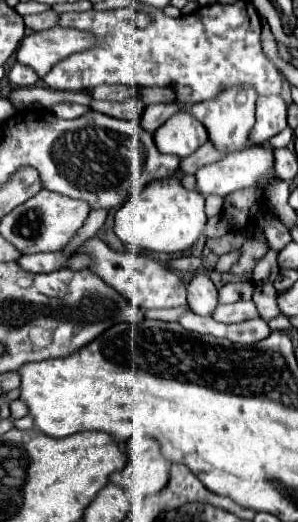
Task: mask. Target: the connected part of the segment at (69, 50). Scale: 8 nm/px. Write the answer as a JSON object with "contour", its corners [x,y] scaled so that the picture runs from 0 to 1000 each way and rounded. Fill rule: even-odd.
{"contour":[[[174,52],[87,67],[54,98],[54,113],[60,121],[107,128],[141,151],[188,121],[201,121],[201,113],[302,94],[315,82],[322,71],[309,71],[302,63]]]}

